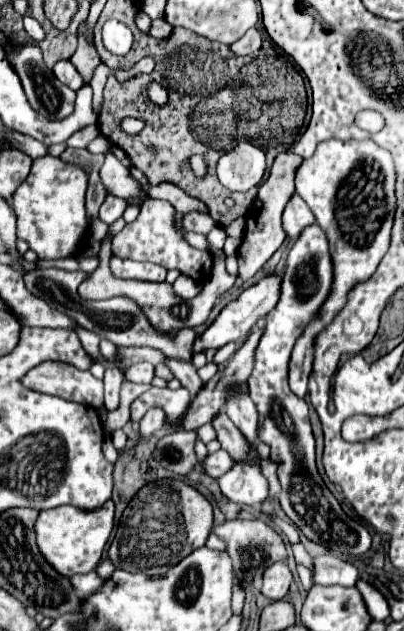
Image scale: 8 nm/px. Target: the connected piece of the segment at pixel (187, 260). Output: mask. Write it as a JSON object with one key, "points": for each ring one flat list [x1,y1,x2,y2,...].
{"points":[[144,201,138,219,134,223,124,225,124,229,112,237,112,251,122,259,152,261,166,269,178,269,182,275,192,277,196,283,206,283,212,271,212,255,208,251,192,247,184,239,184,233,176,227,174,215,176,209,168,201]]}

